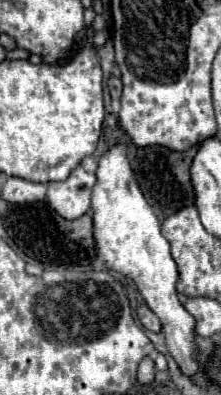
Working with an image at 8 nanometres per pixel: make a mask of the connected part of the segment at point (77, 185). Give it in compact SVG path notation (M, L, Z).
M77 166L67 180L49 182L47 202L51 208L67 220L81 218L91 208L91 190L95 186L95 174Z

